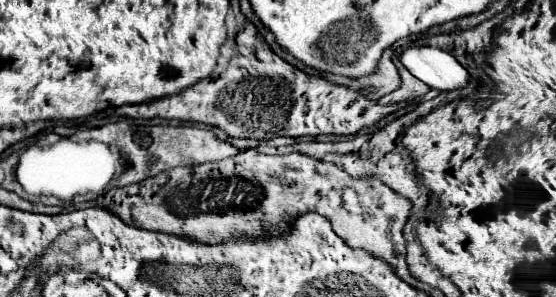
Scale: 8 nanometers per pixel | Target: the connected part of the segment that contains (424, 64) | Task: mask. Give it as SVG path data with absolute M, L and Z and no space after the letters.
M410 47L400 61L414 77L438 91L464 89L470 81L470 73L448 51L438 47Z

